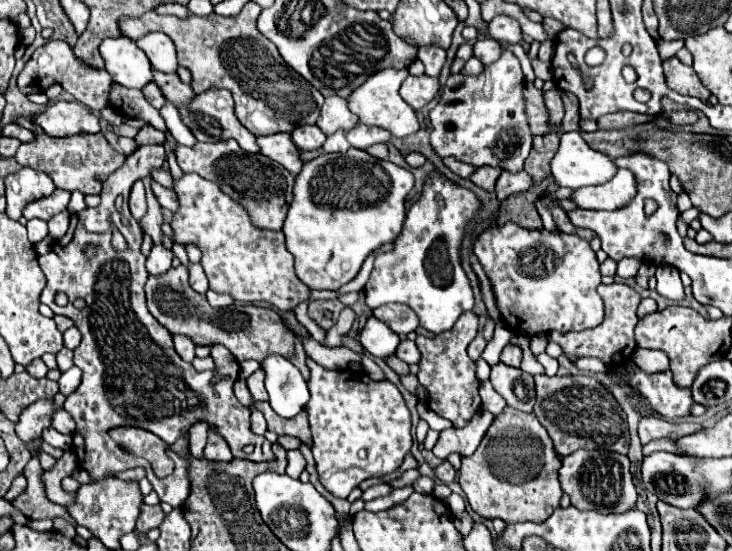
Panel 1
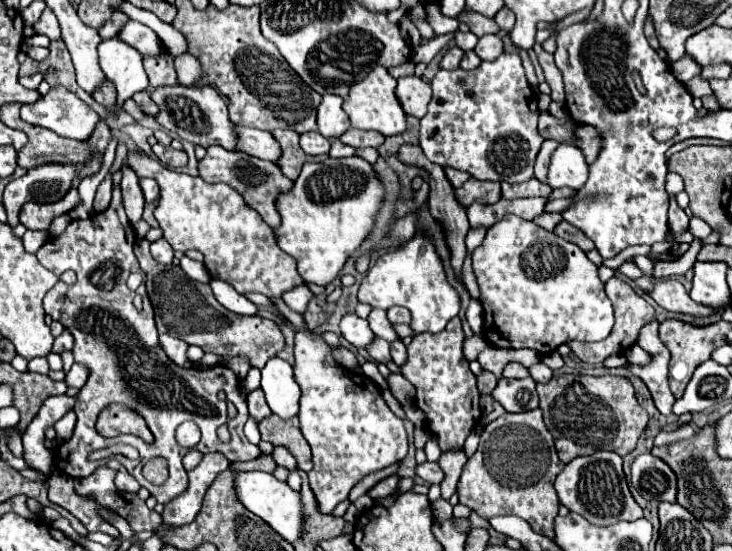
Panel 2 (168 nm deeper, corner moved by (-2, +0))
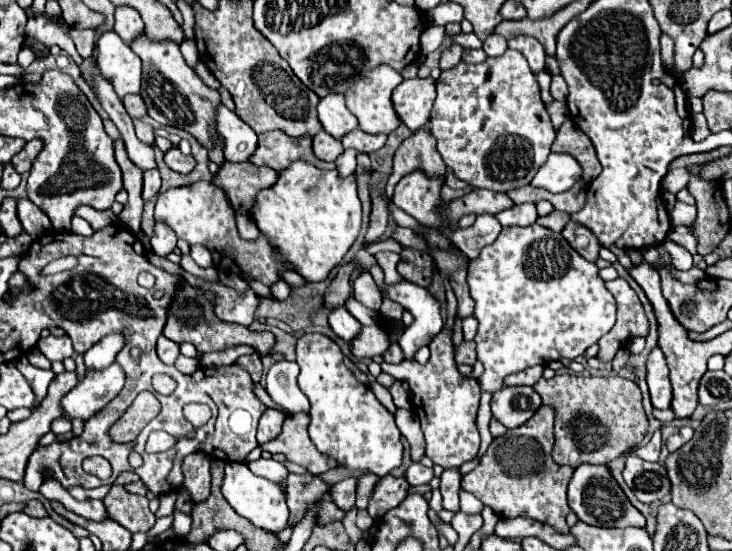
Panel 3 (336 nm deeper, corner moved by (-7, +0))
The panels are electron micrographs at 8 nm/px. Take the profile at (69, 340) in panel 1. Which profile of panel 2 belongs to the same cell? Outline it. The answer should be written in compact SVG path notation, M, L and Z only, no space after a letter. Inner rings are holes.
M64 329L62 335L58 335L54 339L54 345L52 345L52 353L62 353L62 351L70 351L74 345L74 339L70 337L70 333Z

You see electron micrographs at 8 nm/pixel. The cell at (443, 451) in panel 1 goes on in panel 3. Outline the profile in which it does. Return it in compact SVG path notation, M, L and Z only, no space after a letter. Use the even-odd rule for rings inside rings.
M445 469L441 475L441 495L443 507L449 511L459 511L459 491L461 491L461 473L459 469Z

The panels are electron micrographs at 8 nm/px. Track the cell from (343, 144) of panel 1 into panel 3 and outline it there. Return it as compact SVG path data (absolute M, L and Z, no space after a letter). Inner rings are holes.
M347 149L347 151L343 151L339 157L337 157L337 171L339 171L339 175L343 175L343 177L347 177L347 175L351 175L353 171L355 171L355 167L357 167L357 151L353 151L353 149Z

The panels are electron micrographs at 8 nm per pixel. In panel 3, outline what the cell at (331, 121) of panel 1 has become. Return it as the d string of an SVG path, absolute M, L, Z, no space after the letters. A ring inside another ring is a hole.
M327 95L319 101L319 121L323 125L323 129L341 139L343 135L347 135L349 131L357 129L357 119L355 115L349 113L349 109L345 107L345 97L343 95Z

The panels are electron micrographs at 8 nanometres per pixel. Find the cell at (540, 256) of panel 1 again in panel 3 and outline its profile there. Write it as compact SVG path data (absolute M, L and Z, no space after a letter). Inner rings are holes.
M537 223L535 225L529 225L529 227L503 227L503 231L495 239L495 243L483 247L481 249L481 255L469 263L467 283L469 283L469 289L471 289L471 297L475 299L475 317L479 319L479 331L475 335L477 359L485 365L485 371L479 377L481 391L495 393L495 391L503 389L503 379L507 375L517 373L517 371L523 371L527 367L547 365L549 361L557 361L557 359L575 359L587 347L595 345L603 335L607 335L611 331L611 327L615 325L615 299L607 291L605 281L599 277L599 267L595 263L591 263L591 261L585 261L585 257L581 257L579 253L575 253L575 249L571 249L571 245L567 245L567 241L563 241L563 235L561 233L555 233L553 235L551 229L545 229L545 227L537 225Z

